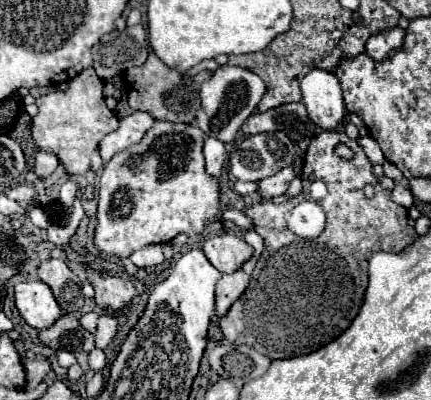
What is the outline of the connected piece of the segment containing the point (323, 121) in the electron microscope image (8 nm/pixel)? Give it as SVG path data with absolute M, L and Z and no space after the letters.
M311 70L301 80L303 104L309 118L323 130L335 130L345 118L345 102L335 74L327 70Z

